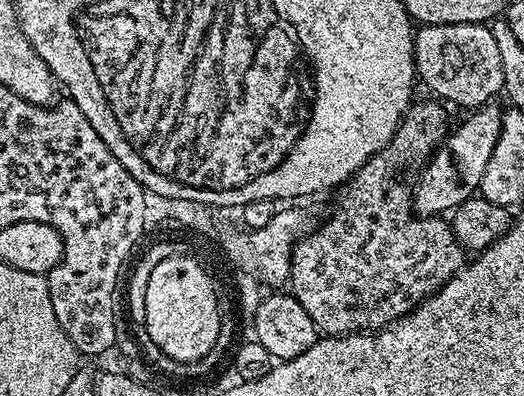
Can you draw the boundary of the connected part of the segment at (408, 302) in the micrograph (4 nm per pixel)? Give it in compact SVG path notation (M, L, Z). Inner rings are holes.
M432 101L436 103L420 103L413 102L408 108L403 119L400 120L398 129L394 133L392 140L388 145L378 152L374 157L370 157L370 161L366 161L366 165L362 165L362 169L358 169L352 175L347 183L339 188L340 196L336 199L336 208L332 211L332 216L325 221L324 224L317 226L312 234L305 235L304 238L296 242L296 248L292 251L292 273L290 276L290 294L297 299L306 309L306 313L313 319L319 334L324 337L335 337L338 335L350 335L353 333L375 333L383 331L389 327L397 319L401 319L404 315L409 315L419 303L435 295L440 290L445 281L452 278L458 270L458 264L461 262L462 248L456 242L454 233L450 226L449 220L444 217L421 217L412 209L412 191L404 183L400 183L399 175L403 167L408 167L411 163L417 165L423 164L435 152L436 148L444 142L450 131L450 122L448 123L448 115L445 104L440 101Z

